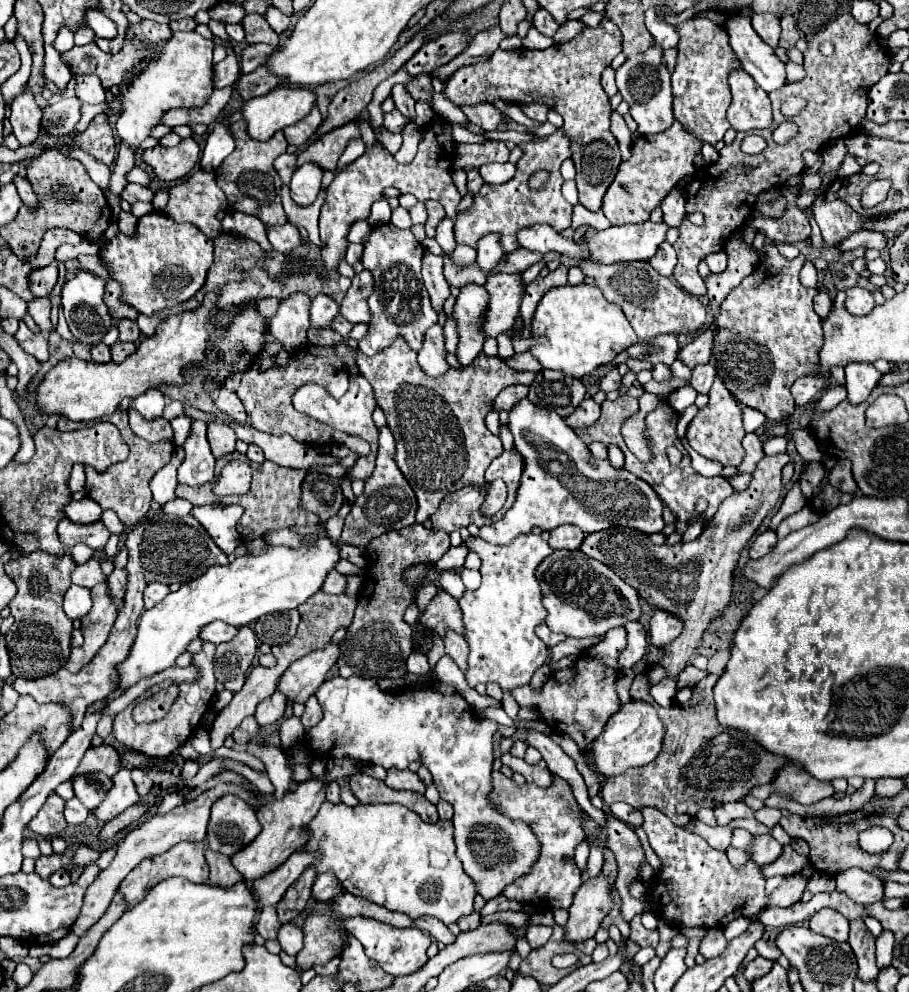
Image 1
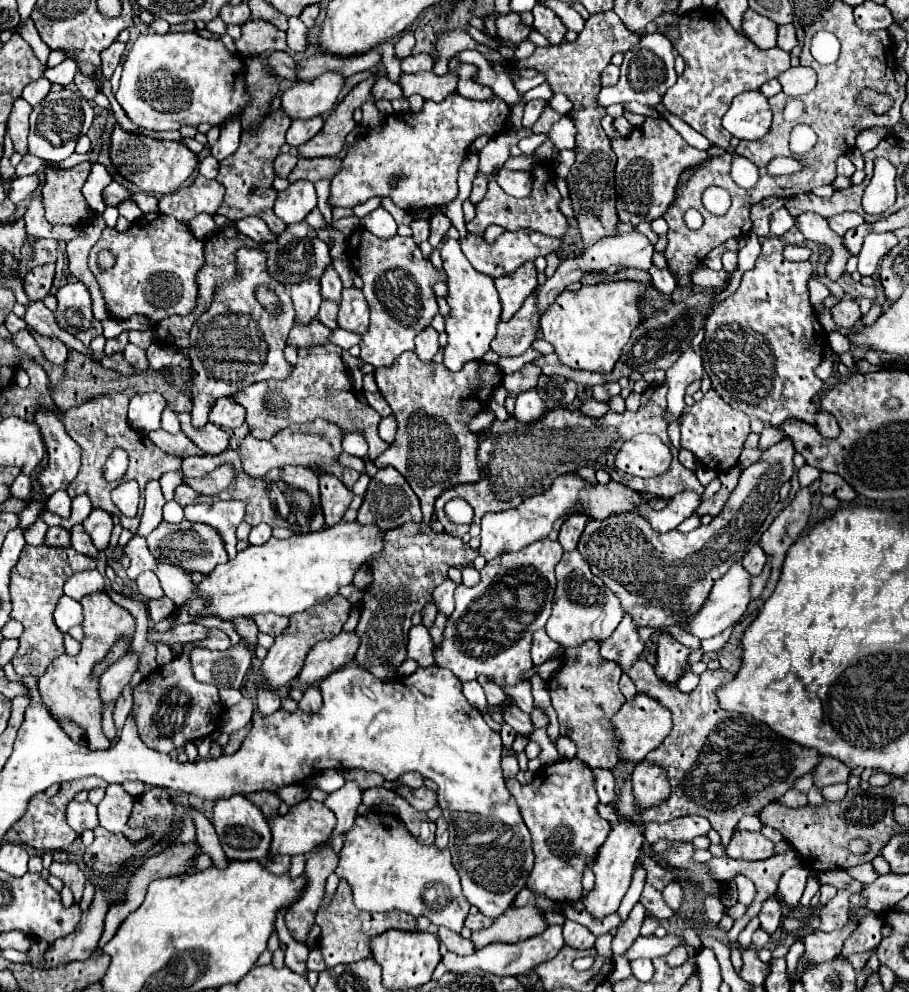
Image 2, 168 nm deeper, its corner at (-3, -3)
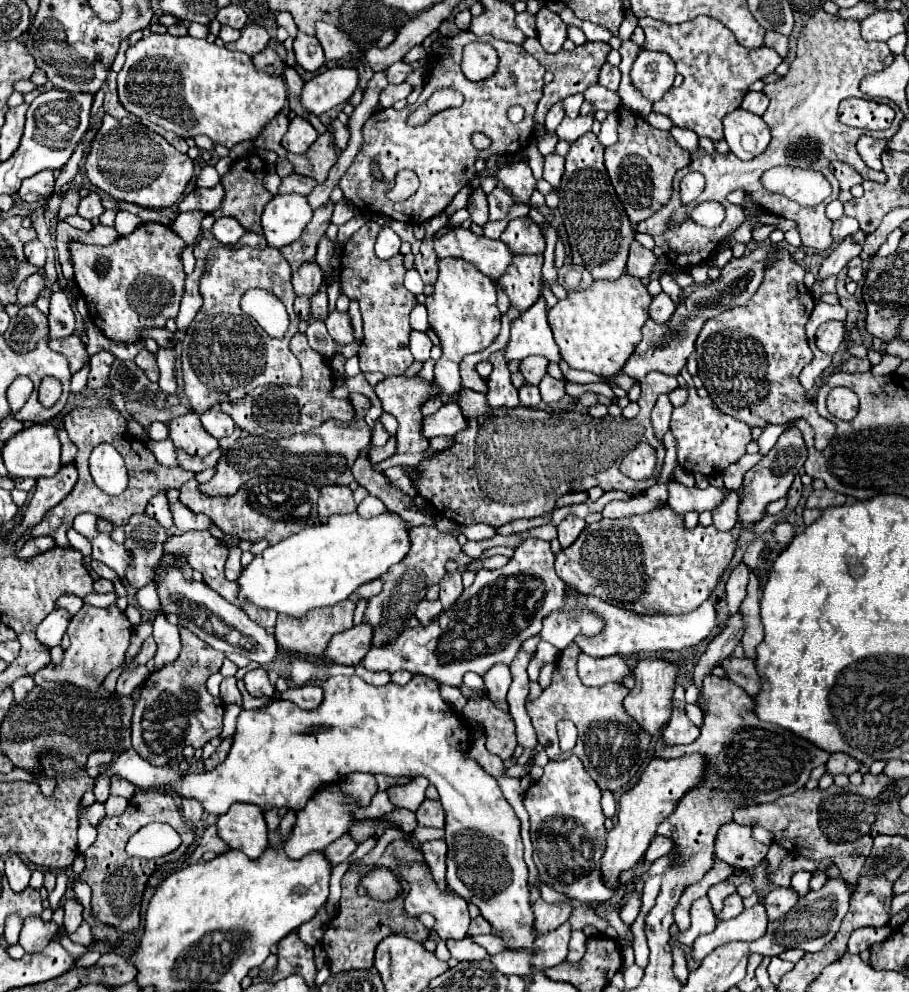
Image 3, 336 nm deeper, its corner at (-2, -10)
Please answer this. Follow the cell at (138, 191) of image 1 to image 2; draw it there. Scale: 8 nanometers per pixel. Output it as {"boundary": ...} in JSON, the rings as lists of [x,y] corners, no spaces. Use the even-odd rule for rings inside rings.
{"boundary":[[[113,181],[113,183],[109,183],[109,185],[103,189],[103,197],[105,197],[105,203],[107,203],[107,205],[119,205],[119,203],[131,199],[133,193],[131,193],[129,189],[125,189],[123,185],[119,185],[119,183]]]}

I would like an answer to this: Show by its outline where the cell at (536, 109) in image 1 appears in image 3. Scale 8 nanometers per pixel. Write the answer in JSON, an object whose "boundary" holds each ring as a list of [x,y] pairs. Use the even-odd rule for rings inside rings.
{"boundary":[[[458,32],[456,36],[444,38],[442,46],[448,50],[448,54],[438,54],[430,60],[428,66],[428,80],[416,100],[416,104],[408,104],[404,110],[394,108],[382,108],[376,110],[368,122],[364,124],[364,146],[356,154],[352,166],[346,170],[346,174],[340,178],[340,188],[344,192],[344,198],[358,208],[360,212],[382,212],[394,220],[406,222],[406,224],[424,224],[432,216],[440,214],[452,198],[476,176],[474,162],[478,158],[488,160],[490,156],[512,156],[522,152],[534,132],[534,110],[538,100],[542,98],[544,88],[544,66],[532,58],[522,46],[510,44],[504,40],[496,40],[492,36],[478,38],[472,32]],[[468,42],[490,42],[500,56],[500,68],[498,72],[484,80],[484,82],[470,82],[464,78],[460,70],[460,58],[462,48]],[[436,88],[456,88],[464,94],[464,104],[458,108],[444,110],[440,114],[434,114],[426,124],[422,126],[408,126],[406,118],[412,110],[416,110],[426,98],[430,98],[430,92]],[[520,104],[526,110],[526,116],[520,124],[512,124],[506,118],[506,112],[510,106]],[[474,132],[484,132],[488,138],[492,138],[492,146],[488,150],[476,150],[470,142],[470,136]],[[378,160],[380,170],[388,182],[378,182],[370,174],[370,162]],[[410,168],[420,178],[420,188],[416,194],[412,194],[408,200],[394,204],[386,198],[386,192],[392,188],[394,178],[398,170]]]}

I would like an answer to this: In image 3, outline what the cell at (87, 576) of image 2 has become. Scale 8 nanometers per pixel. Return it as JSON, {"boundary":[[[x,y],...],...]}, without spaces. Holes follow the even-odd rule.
{"boundary":[[[66,594],[66,596],[60,596],[58,600],[56,600],[56,608],[64,608],[64,610],[68,610],[72,616],[82,608],[82,598],[78,598],[78,596],[74,596],[74,594]]]}

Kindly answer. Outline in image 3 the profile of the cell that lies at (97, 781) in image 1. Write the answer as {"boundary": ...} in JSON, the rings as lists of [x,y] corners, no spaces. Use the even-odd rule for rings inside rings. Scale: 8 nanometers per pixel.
{"boundary":[[[98,778],[94,786],[94,794],[98,802],[106,802],[110,796],[110,778]]]}

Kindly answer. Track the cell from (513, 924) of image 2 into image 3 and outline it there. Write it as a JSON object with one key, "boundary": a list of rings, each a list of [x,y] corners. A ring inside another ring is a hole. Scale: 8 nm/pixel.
{"boundary":[[[542,898],[534,904],[534,916],[536,916],[536,934],[546,934],[556,930],[560,924],[564,924],[570,918],[572,902],[544,902]]]}

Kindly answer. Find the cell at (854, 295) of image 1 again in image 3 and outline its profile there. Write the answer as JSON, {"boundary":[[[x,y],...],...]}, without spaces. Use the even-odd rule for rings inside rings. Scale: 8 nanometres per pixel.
{"boundary":[[[830,320],[816,330],[816,348],[824,354],[834,354],[844,340],[844,322]]]}

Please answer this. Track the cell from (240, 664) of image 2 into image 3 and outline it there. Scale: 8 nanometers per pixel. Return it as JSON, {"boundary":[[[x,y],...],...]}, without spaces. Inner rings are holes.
{"boundary":[[[224,678],[220,684],[220,698],[224,704],[240,704],[242,696],[236,686],[236,678]]]}

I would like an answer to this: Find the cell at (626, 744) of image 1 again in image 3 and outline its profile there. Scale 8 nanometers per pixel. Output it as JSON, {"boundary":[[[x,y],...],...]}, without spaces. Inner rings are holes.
{"boundary":[[[656,658],[638,660],[634,666],[636,686],[624,698],[624,708],[648,734],[656,734],[672,714],[672,686],[676,686],[676,676],[678,676],[676,664]]]}

